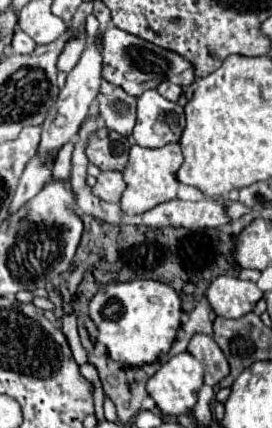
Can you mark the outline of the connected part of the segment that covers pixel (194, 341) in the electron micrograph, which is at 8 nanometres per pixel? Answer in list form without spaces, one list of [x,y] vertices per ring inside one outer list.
[[[194,335],[188,343],[188,353],[192,353],[196,359],[200,359],[206,367],[206,383],[216,385],[222,377],[228,375],[228,361],[214,343],[210,335]]]

